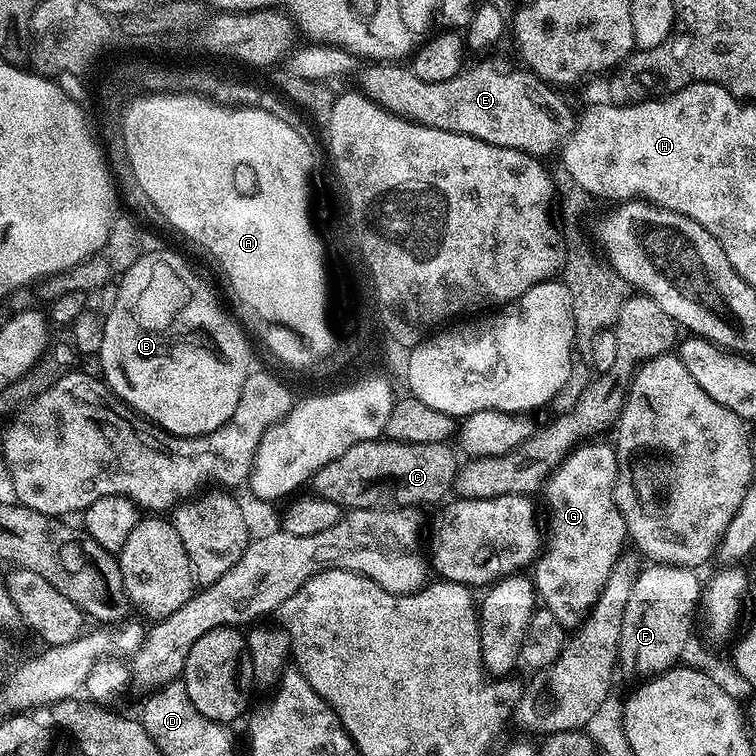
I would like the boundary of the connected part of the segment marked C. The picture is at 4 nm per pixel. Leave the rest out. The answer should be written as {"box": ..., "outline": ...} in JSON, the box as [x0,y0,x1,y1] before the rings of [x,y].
{"box":[310,438,458,510],"outline":[[[387,438],[358,442],[350,446],[344,456],[334,458],[334,462],[326,462],[326,466],[322,466],[322,470],[312,477],[310,484],[316,487],[313,488],[315,495],[339,504],[344,510],[365,507],[364,476],[368,480],[375,476],[380,480],[388,480],[388,488],[397,505],[432,504],[435,500],[443,501],[443,496],[449,495],[452,477],[458,467],[457,453],[452,453],[448,447],[447,443],[411,444]]]}

